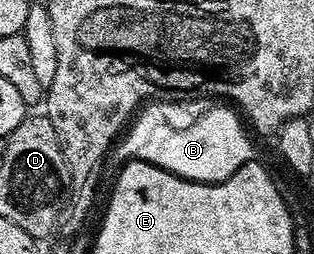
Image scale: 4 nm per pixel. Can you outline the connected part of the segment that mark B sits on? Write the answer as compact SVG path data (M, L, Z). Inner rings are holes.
M153 101L139 111L138 117L125 133L126 138L122 138L109 153L102 168L103 173L115 175L125 162L139 160L168 170L180 178L188 178L191 182L211 184L224 182L234 172L238 172L238 168L253 161L252 142L248 139L249 131L241 115L231 105L200 106L193 116L179 116L177 106L172 104L164 116L159 102L161 101Z

